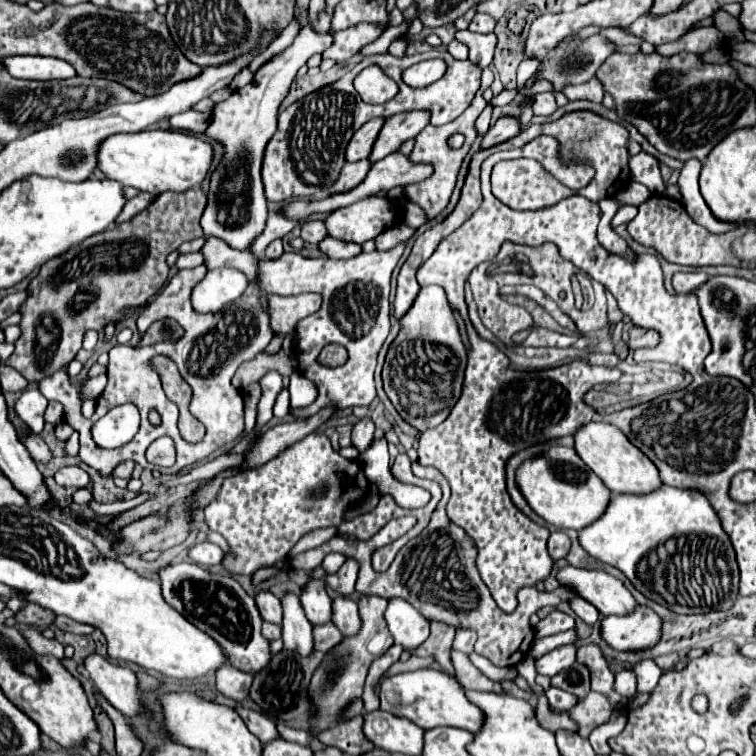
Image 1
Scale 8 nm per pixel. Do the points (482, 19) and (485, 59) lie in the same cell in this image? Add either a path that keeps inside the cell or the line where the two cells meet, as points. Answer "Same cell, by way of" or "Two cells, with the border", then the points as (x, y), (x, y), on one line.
Two cells, with the border (468, 29), (470, 32), (480, 34), (487, 34), (488, 32), (494, 31)

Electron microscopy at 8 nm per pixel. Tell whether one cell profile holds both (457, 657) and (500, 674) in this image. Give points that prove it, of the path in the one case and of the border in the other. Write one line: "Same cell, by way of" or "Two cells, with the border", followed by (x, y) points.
Two cells, with the border (469, 655), (472, 664), (474, 664), (476, 668), (479, 668), (482, 671), (482, 674), (485, 674), (488, 678), (491, 678), (492, 680), (502, 683)

